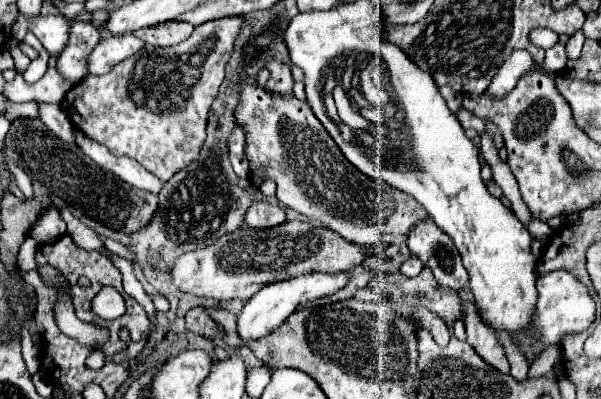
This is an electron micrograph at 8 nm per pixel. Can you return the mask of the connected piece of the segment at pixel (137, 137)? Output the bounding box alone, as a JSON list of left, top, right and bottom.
[61,18,243,182]

